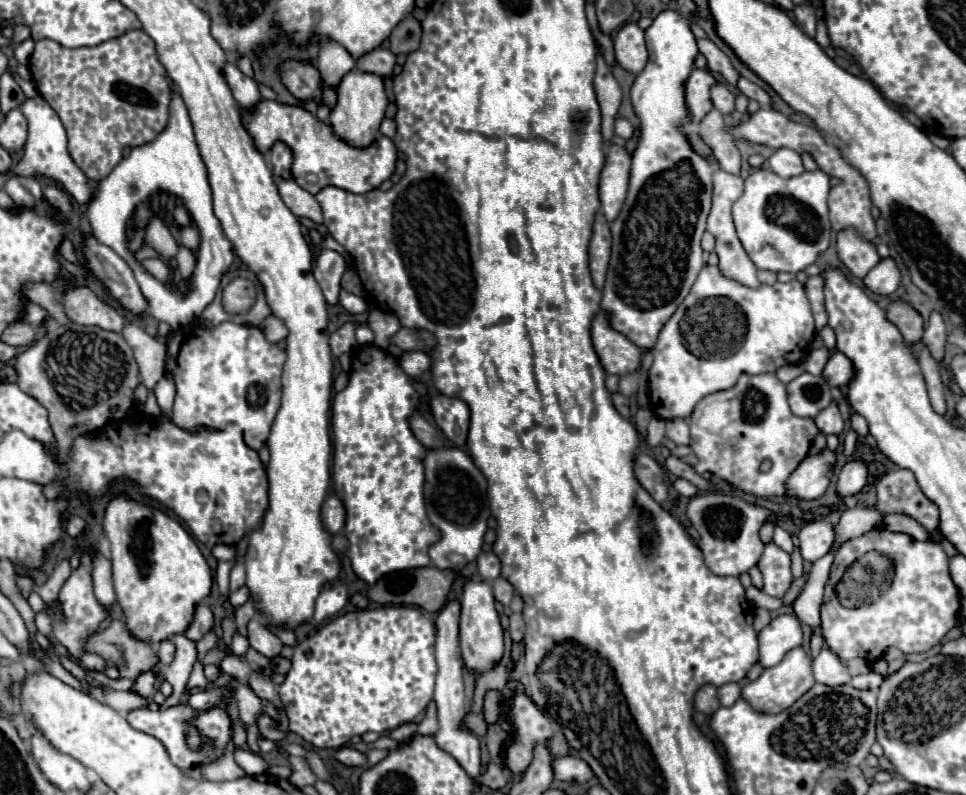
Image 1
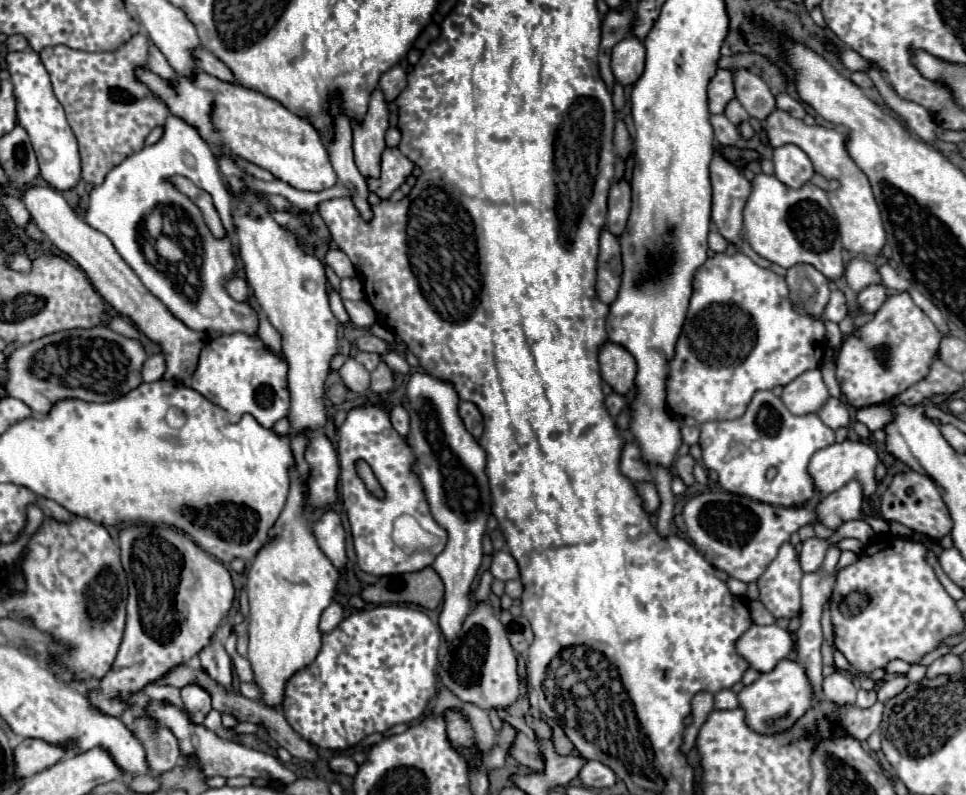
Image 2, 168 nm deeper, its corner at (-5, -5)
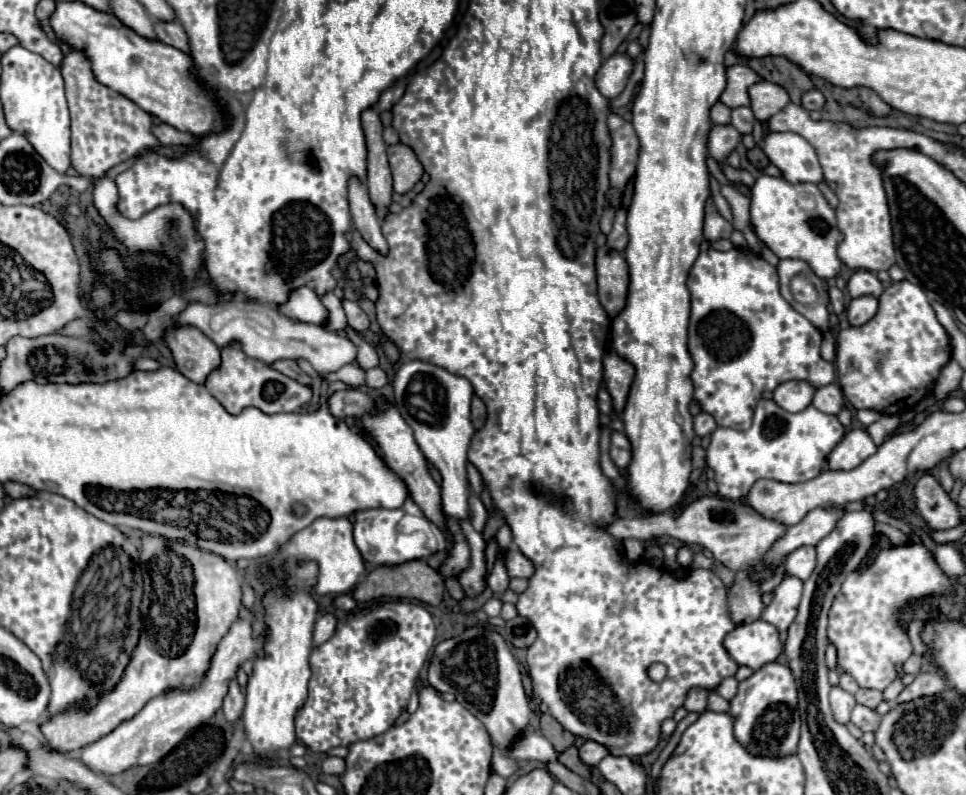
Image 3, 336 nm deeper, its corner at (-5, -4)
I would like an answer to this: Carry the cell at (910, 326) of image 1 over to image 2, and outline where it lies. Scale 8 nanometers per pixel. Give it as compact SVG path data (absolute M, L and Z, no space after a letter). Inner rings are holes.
M909 293L887 297L883 307L875 313L873 321L865 323L855 335L847 337L835 357L835 377L841 383L843 395L857 409L879 405L891 397L897 397L927 375L933 355L939 349L941 337L941 331L937 331L933 321L911 301ZM879 347L889 349L887 369L875 357L875 349Z

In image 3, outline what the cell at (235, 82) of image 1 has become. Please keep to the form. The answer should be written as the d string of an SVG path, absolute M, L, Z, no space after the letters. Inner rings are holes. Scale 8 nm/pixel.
M155 20L155 34L161 42L175 46L183 52L189 52L189 38L187 38L183 26L179 24L179 20L171 20L171 22Z

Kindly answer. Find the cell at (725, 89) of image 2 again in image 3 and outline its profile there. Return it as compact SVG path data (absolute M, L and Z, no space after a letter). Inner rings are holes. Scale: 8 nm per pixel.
M735 64L727 68L727 88L721 94L721 102L725 102L729 108L737 106L749 106L749 86L759 82L761 76L745 66L745 64Z

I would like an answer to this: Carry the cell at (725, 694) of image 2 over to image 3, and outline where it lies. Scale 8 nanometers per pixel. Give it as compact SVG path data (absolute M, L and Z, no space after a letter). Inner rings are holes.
M711 692L709 694L709 700L707 700L707 710L713 710L713 712L729 712L729 702L725 698L721 698L719 694Z

